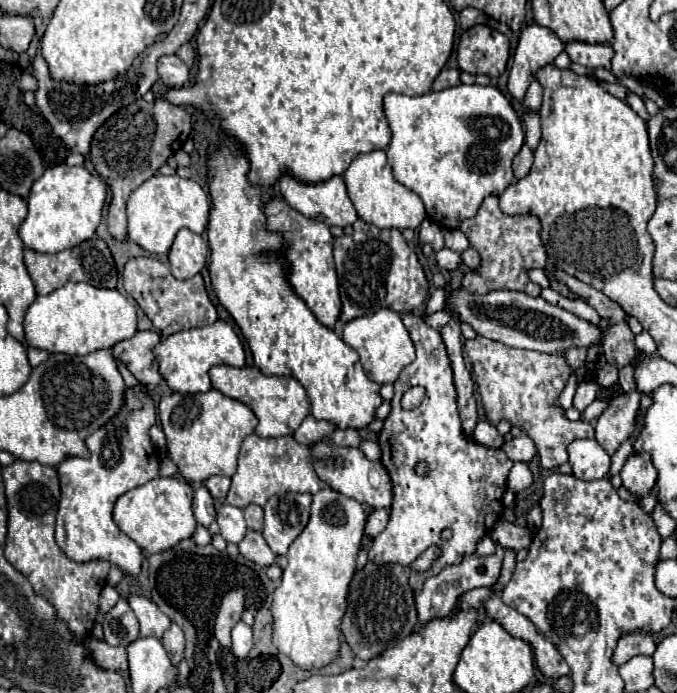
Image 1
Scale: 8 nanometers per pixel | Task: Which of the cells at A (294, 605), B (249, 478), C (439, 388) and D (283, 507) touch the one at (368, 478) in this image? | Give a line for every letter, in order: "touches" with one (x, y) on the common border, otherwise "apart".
A: touches (345, 495)
B: touches (315, 470)
C: touches (390, 482)
D: apart

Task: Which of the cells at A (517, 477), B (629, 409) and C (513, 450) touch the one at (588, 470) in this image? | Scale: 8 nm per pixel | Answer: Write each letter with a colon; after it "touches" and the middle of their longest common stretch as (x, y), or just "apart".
A: apart
B: touches (602, 446)
C: apart

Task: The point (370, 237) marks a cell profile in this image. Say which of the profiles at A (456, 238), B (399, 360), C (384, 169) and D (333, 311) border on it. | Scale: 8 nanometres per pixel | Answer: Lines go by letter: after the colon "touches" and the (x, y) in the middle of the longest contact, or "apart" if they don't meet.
A: apart
B: touches (372, 313)
C: touches (377, 226)
D: touches (337, 280)

